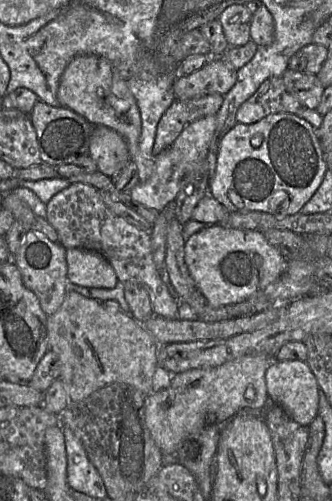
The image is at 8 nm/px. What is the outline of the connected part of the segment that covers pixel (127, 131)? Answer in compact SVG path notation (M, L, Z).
M93 54L75 56L61 75L57 99L61 106L81 115L92 125L103 125L118 132L127 144L131 161L137 166L139 182L151 177L155 159L144 157L139 147L142 122L136 99L108 60Z

